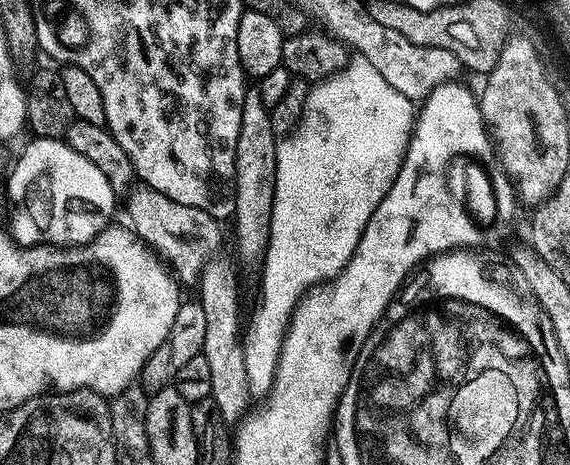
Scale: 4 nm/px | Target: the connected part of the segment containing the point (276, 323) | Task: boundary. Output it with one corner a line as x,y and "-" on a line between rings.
354,54
338,75
310,86
296,131
278,142
273,215
269,218
269,239
263,252
265,264
261,267
261,307
254,309
243,327
247,381
254,400
264,400
274,387
285,334
298,303
314,287
334,279
351,261
363,229
371,221
371,213
383,201
401,167
414,118
414,100
403,97
399,89
391,89
367,57

